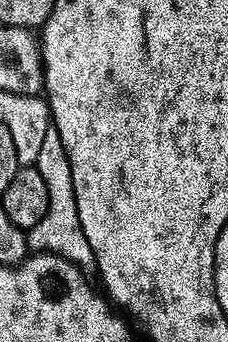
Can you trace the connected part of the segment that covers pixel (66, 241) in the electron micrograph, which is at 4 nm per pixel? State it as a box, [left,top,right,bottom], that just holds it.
[26,127,95,271]

